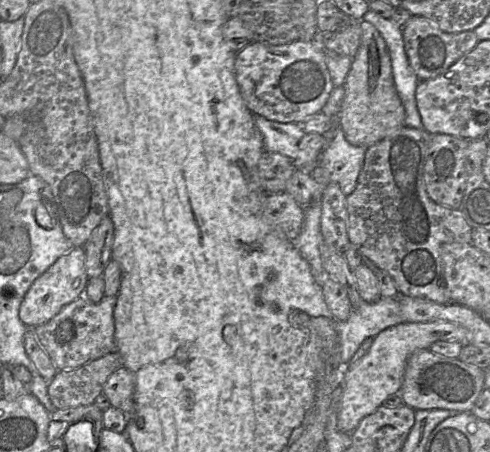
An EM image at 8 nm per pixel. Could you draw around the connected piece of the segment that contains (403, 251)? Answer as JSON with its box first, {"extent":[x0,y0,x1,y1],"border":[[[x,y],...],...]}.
{"extent":[347,126,473,304],"border":[[[403,126],[368,147],[355,190],[347,196],[348,235],[363,257],[386,271],[394,280],[399,295],[428,299],[438,304],[452,303],[446,287],[441,247],[447,243],[471,244],[473,228],[460,209],[435,203],[427,194],[424,165],[432,134],[423,129]]]}

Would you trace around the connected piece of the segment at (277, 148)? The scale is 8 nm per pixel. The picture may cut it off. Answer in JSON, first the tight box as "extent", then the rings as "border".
{"extent":[254,114,305,161],"border":[[[254,114],[254,122],[262,134],[265,151],[277,152],[295,161],[299,142],[305,135],[299,124],[277,122],[257,114]]]}

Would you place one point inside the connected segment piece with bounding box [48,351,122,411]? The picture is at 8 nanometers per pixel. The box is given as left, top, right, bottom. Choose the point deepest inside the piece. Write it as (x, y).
(68, 389)

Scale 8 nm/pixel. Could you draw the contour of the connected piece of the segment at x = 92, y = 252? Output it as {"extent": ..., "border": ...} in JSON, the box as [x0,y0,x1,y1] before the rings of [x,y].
{"extent":[84,216,114,278],"border":[[[104,216],[93,230],[84,246],[86,253],[86,271],[89,278],[102,276],[108,263],[112,260],[114,243],[114,224],[111,217]]]}

